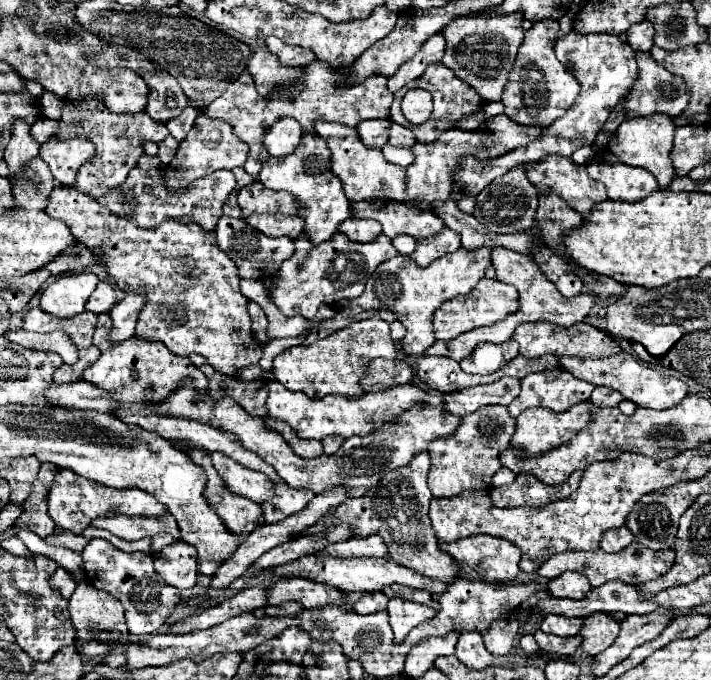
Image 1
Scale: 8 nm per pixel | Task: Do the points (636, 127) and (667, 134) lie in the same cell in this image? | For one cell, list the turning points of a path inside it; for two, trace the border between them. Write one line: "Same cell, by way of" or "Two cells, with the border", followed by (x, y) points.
Same cell, by way of (652, 136)

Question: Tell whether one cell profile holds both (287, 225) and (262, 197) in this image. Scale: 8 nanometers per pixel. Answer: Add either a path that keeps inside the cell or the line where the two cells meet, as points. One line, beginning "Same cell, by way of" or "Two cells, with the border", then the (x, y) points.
Two cells, with the border (243, 215), (253, 213), (276, 212), (286, 213), (289, 215), (299, 213)

